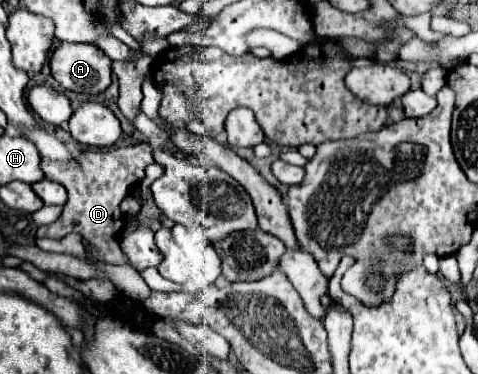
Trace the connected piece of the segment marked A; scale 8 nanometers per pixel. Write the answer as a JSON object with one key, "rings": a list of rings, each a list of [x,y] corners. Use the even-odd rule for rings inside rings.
{"rings":[[[59,44],[49,66],[65,90],[97,94],[111,82],[111,60],[93,44]]]}

